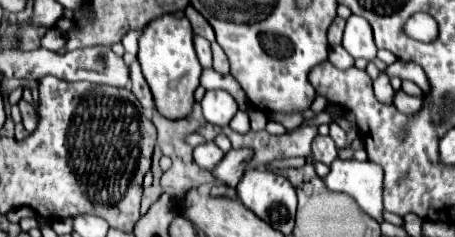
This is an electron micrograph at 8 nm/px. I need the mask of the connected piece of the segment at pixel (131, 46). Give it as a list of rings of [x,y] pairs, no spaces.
[[[130,30],[130,32],[126,32],[126,34],[124,34],[122,44],[124,44],[126,52],[130,52],[130,54],[134,54],[134,56],[136,56],[136,52],[138,52],[138,38],[140,38],[140,34],[142,34],[142,30]]]

